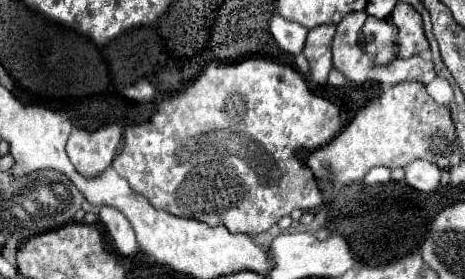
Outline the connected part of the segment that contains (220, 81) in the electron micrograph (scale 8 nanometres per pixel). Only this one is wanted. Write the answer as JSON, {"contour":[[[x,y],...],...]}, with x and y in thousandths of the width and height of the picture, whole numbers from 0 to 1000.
{"contour":[[[523,211],[501,233],[458,226],[428,269],[428,283],[411,312],[374,337],[342,376],[342,394],[320,434],[273,455],[269,498],[265,498],[265,534],[243,577],[243,606],[260,634],[269,634],[295,692],[316,706],[325,735],[333,735],[338,749],[363,756],[368,771],[381,771],[381,778],[424,785],[445,806],[484,806],[497,835],[531,835],[531,842],[553,842],[553,835],[574,828],[583,806],[591,806],[609,771],[622,771],[630,749],[677,749],[690,735],[695,699],[686,685],[686,663],[682,663],[669,606],[660,599],[660,584],[652,584],[647,541],[673,541],[673,534],[703,520],[729,477],[733,427],[729,427],[725,376],[716,376],[712,362],[665,326],[660,297],[643,254],[581,211]]]}

